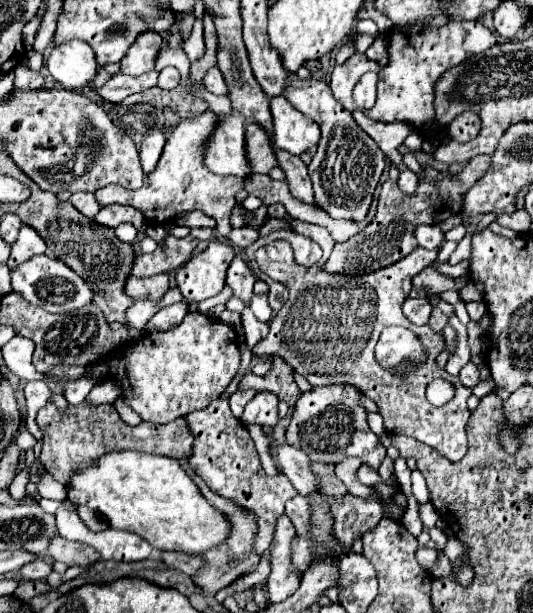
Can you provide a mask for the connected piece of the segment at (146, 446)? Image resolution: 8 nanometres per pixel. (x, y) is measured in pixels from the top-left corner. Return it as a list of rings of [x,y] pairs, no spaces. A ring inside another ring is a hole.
[[[48,402],[44,408],[38,410],[36,422],[42,430],[42,454],[40,462],[42,466],[52,474],[54,480],[60,484],[70,484],[72,474],[78,474],[88,468],[88,464],[94,464],[100,456],[108,452],[120,452],[120,450],[136,450],[146,454],[160,454],[168,458],[188,458],[192,456],[192,442],[194,436],[190,428],[182,428],[182,424],[188,424],[184,418],[176,418],[168,424],[148,424],[142,422],[140,426],[128,426],[118,416],[116,408],[112,404],[104,406],[88,406],[86,402],[78,406],[68,406],[66,412],[60,412],[54,402]]]

